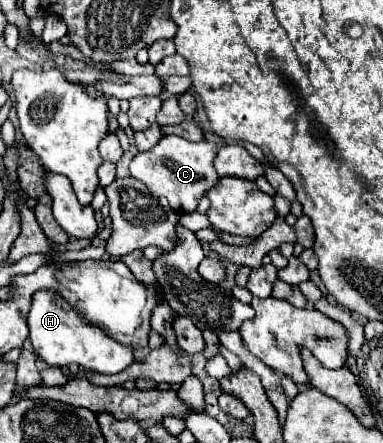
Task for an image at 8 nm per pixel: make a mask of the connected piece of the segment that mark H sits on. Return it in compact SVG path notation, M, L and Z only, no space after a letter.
M38 290L32 294L28 328L28 340L32 342L32 348L44 358L48 366L82 366L98 374L116 374L128 368L134 360L132 348L112 340L98 326L88 326L88 322L84 322L80 314L76 314L76 310L72 310L72 306L60 298L60 294L52 294L52 290Z

